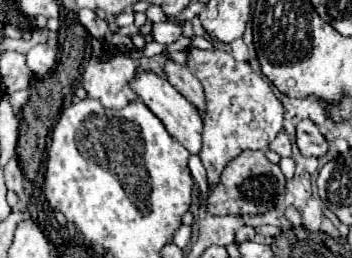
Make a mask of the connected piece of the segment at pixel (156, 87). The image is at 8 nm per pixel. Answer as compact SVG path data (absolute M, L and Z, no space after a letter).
M137 72L135 80L133 80L133 92L145 102L145 106L149 106L149 110L165 124L165 128L169 130L169 134L179 140L191 154L199 154L201 150L201 128L203 128L203 118L199 116L199 112L193 108L193 104L189 104L167 80L163 80L161 76L153 76L153 72Z

